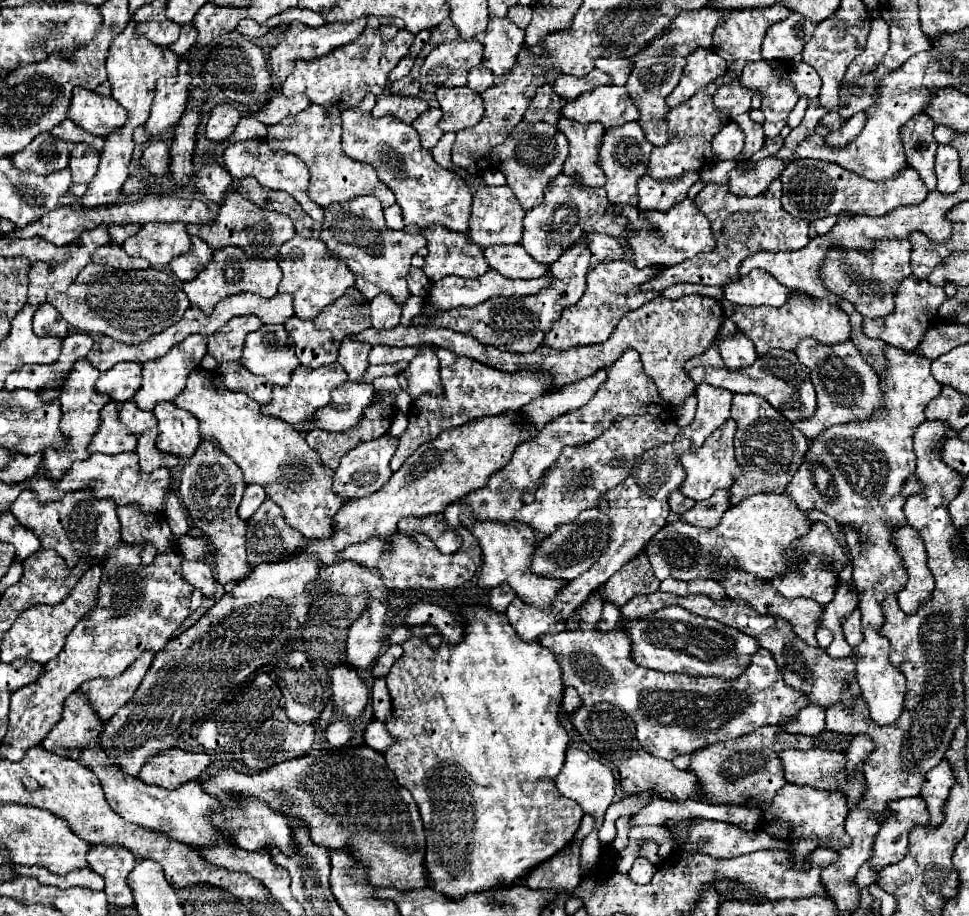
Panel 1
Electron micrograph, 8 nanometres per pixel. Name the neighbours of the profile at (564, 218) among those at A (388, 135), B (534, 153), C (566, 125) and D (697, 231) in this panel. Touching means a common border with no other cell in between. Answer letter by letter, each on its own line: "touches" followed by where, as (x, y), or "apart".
A: apart
B: touches (542, 199)
C: touches (581, 181)
D: touches (620, 216)

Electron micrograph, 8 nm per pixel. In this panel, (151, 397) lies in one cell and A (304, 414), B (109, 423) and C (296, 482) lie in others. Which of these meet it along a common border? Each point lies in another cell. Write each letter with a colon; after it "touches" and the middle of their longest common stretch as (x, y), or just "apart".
A: apart
B: apart
C: touches (185, 383)

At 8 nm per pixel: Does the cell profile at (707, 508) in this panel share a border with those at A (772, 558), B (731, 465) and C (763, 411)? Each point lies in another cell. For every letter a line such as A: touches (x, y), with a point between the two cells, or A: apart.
A: touches (702, 526)
B: touches (712, 494)
C: touches (730, 497)

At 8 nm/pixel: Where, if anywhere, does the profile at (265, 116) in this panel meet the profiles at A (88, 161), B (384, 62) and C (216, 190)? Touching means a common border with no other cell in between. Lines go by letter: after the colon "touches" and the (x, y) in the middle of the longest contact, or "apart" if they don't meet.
A: apart
B: touches (295, 94)
C: apart

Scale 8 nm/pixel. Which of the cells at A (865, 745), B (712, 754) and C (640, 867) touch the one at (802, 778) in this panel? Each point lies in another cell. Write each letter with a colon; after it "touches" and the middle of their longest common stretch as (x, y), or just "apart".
A: touches (845, 767)
B: touches (787, 749)
C: apart

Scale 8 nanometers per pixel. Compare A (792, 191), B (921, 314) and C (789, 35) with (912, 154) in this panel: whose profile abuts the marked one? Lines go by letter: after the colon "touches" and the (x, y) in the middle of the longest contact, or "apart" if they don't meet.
A: touches (919, 176)
B: apart
C: apart

